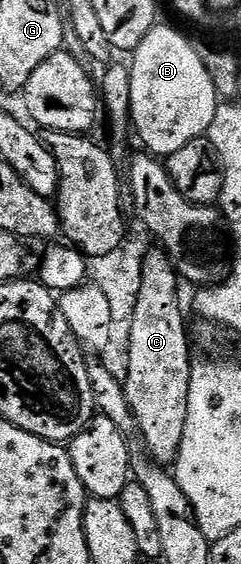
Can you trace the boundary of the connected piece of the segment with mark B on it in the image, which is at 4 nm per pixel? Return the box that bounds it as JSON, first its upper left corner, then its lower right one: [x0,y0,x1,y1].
[129,24,219,156]

